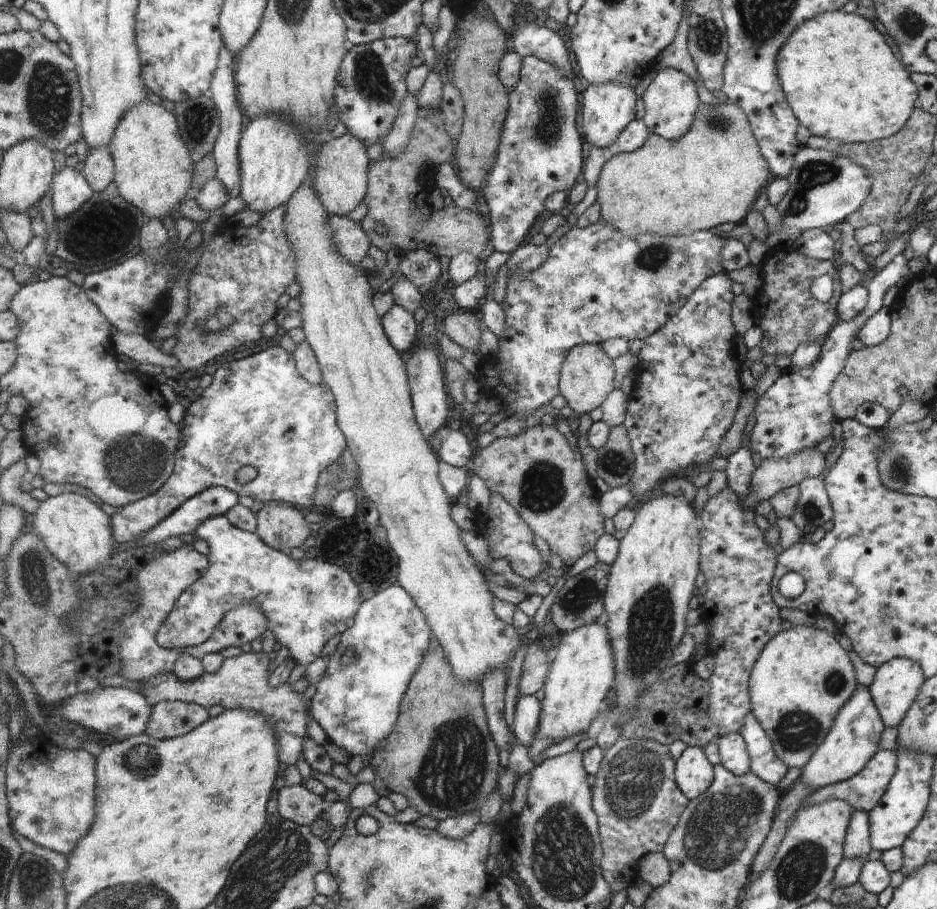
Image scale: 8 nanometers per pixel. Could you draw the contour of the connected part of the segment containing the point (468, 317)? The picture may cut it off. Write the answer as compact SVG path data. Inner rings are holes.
M458 309L458 312L450 314L444 323L444 330L448 336L461 344L466 350L478 352L482 340L481 320L472 311Z

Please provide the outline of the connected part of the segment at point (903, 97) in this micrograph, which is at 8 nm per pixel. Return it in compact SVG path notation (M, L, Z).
M842 9L824 12L800 22L780 48L776 66L784 98L794 116L810 130L810 134L822 138L836 138L846 143L868 143L892 136L910 118L918 98L918 88L912 82L910 73L903 62L894 56L892 48L873 22Z

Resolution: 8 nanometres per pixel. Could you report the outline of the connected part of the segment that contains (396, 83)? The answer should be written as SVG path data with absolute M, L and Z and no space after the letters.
M404 37L350 47L339 76L340 88L336 97L340 120L346 125L348 133L356 135L366 146L383 145L399 120L400 110L410 96L406 82L417 55L420 53L416 39Z

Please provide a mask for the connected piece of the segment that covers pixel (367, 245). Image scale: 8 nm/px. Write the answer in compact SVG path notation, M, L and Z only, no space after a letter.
M331 215L331 226L332 230L336 230L340 254L344 254L344 258L348 258L348 262L354 262L356 266L362 264L373 244L361 223L347 217Z

